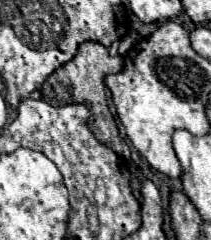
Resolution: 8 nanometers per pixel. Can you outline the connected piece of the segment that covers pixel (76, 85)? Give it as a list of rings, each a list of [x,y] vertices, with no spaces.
[[[81,44],[77,56],[73,60],[69,60],[69,64],[63,64],[61,68],[57,68],[57,72],[53,72],[53,76],[49,76],[41,88],[41,96],[45,102],[53,104],[53,106],[63,106],[63,104],[73,104],[73,102],[85,102],[85,106],[91,110],[91,120],[89,126],[93,128],[93,134],[109,148],[113,148],[119,156],[123,156],[125,160],[129,160],[129,146],[125,144],[125,140],[119,136],[117,130],[117,122],[113,118],[113,114],[109,112],[107,106],[107,96],[105,96],[105,84],[103,78],[107,74],[115,74],[123,70],[123,58],[115,56],[111,58],[107,48],[101,44]]]

